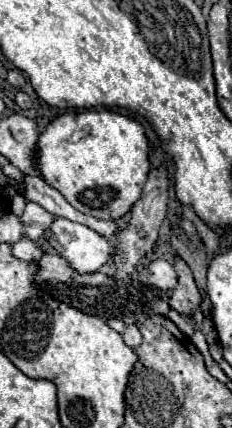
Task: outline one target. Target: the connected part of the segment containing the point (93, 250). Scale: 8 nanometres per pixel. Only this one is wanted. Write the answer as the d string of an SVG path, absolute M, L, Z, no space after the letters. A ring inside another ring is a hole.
M63 217L53 221L51 239L63 249L61 257L79 273L99 271L111 257L111 243L103 235Z

